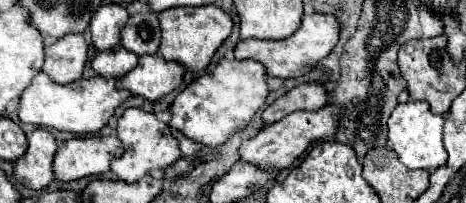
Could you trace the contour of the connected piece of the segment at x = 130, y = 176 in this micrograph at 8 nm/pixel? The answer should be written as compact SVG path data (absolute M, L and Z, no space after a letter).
M128 108L120 118L116 126L116 136L124 146L124 154L116 160L112 160L110 170L124 182L136 182L142 176L146 176L148 170L154 168L168 168L180 158L178 140L172 134L172 128L164 122L160 122L154 114L144 112L142 108Z

